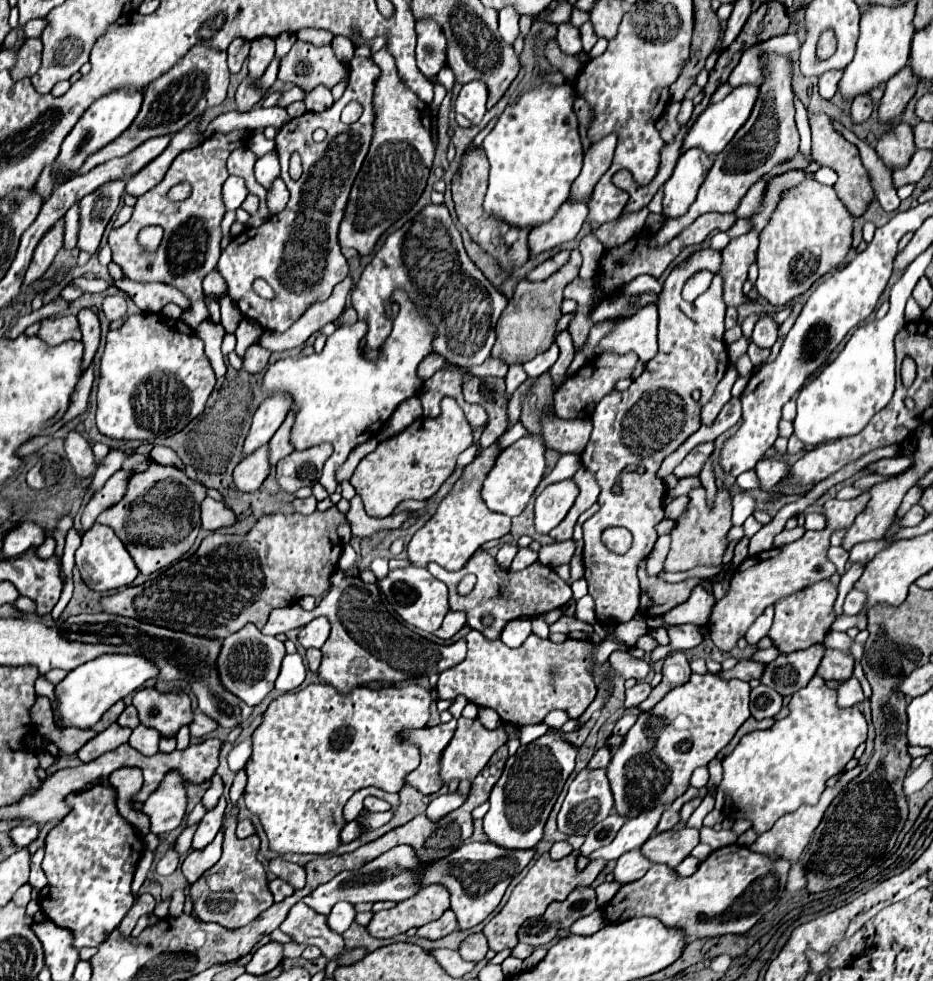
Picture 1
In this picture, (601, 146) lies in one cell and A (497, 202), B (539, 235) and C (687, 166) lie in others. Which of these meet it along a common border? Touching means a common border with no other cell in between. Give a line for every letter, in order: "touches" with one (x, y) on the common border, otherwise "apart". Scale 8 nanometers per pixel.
A: touches (577, 175)
B: touches (580, 199)
C: apart

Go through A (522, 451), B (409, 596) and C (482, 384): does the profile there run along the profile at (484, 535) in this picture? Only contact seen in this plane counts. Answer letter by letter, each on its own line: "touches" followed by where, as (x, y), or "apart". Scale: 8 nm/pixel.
A: touches (481, 497)
B: touches (418, 567)
C: touches (488, 446)

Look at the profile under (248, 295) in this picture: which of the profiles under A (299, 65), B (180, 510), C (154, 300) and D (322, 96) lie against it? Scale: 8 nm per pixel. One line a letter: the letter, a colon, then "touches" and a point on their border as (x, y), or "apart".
A: touches (349, 73)
B: apart
C: apart
D: touches (322, 110)

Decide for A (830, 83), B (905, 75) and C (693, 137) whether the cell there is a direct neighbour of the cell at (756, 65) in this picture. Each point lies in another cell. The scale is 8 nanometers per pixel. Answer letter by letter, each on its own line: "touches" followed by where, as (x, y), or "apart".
A: apart
B: apart
C: touches (746, 83)

